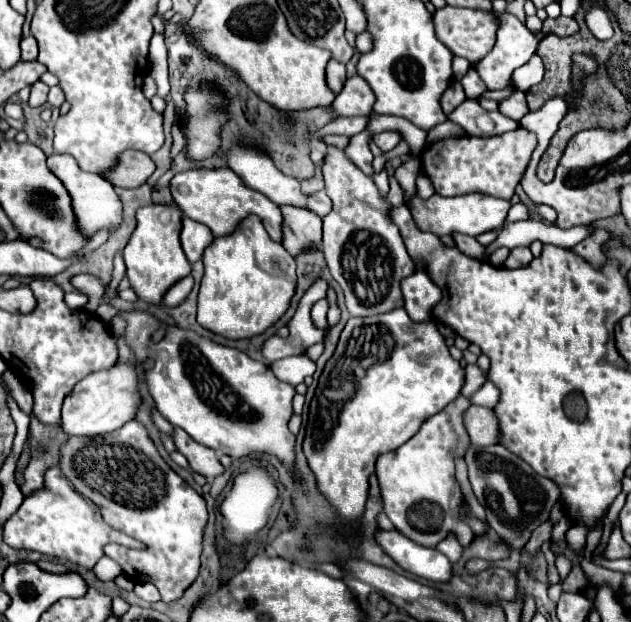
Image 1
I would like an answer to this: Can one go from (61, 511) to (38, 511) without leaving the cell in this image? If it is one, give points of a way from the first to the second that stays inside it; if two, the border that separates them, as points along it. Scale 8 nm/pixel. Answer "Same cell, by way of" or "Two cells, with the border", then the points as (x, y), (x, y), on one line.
Same cell, by way of (49, 510)

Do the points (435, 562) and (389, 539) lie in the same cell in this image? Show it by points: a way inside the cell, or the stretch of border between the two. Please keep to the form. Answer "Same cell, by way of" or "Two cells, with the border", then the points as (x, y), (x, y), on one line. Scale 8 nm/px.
Same cell, by way of (423, 564), (392, 535)

